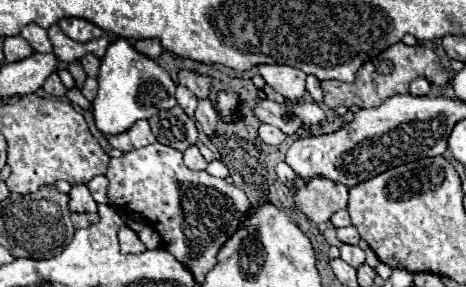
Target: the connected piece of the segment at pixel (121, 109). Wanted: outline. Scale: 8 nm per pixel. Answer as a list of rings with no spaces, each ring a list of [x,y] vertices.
[[[118,38],[108,46],[108,52],[100,66],[98,94],[92,102],[94,124],[104,136],[122,134],[130,130],[136,120],[150,118],[158,110],[170,110],[176,106],[174,90],[174,82],[170,80],[168,72],[158,66],[156,60],[138,54],[128,40]]]

